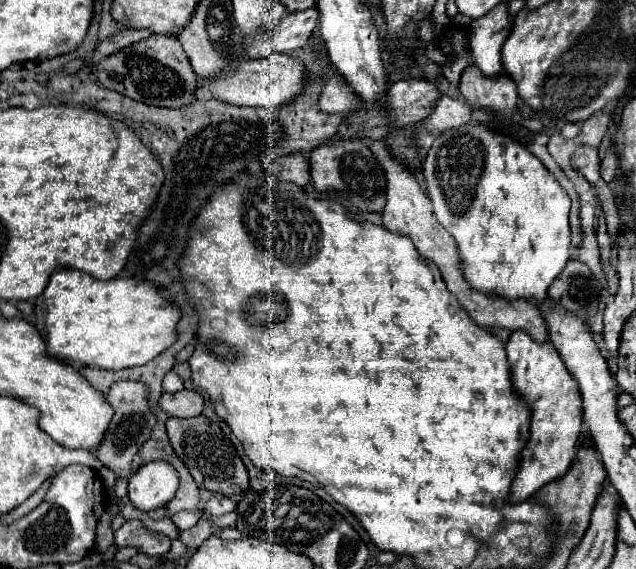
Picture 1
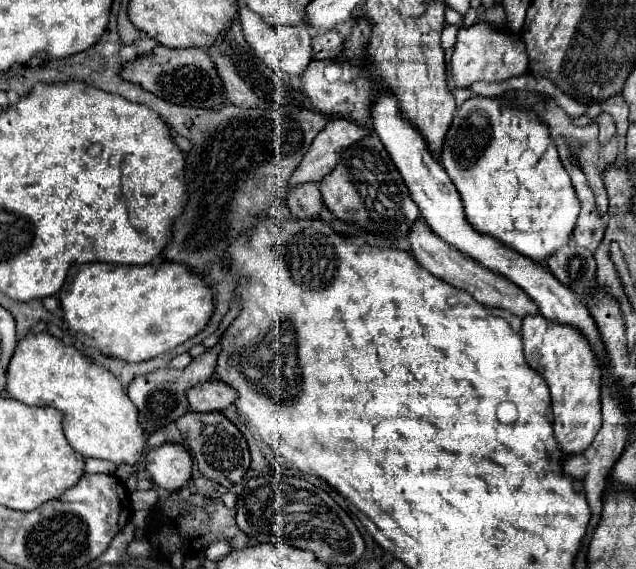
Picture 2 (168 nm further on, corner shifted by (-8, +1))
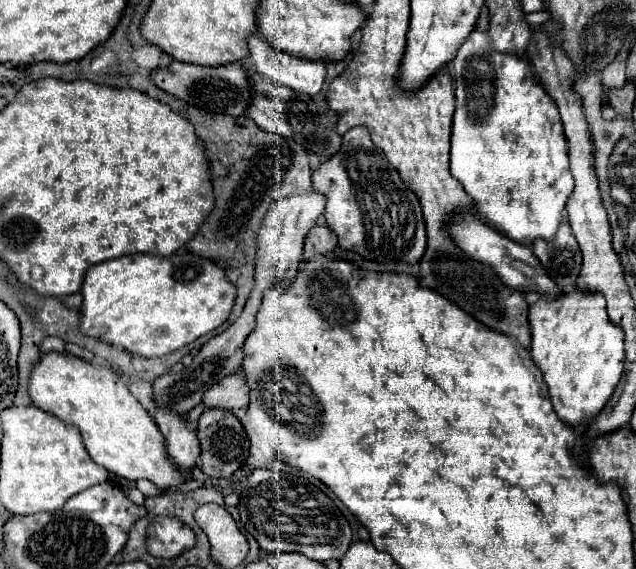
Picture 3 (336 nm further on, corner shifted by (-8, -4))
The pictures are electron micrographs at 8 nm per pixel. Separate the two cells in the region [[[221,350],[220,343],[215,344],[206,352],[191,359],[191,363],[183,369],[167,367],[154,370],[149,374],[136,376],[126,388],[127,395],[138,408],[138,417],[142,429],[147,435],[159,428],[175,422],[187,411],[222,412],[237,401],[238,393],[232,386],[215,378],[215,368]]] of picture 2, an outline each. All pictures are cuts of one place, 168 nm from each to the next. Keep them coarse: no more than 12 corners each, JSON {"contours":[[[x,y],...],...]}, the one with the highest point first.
{"contours":[[[220,343],[183,369],[126,388],[147,435],[190,411],[188,389],[215,378]],[[214,378],[188,389],[190,411],[222,412],[237,401]]]}

